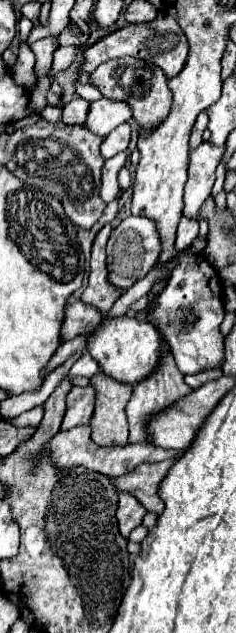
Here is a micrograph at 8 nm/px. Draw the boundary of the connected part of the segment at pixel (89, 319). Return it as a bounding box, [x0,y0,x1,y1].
[60,300,102,342]

